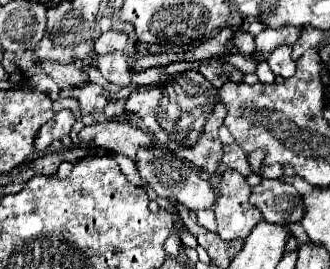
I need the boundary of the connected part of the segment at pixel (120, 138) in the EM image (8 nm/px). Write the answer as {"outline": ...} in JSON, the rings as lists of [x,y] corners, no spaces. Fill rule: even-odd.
{"outline":[[[105,120],[105,122],[95,122],[93,126],[85,126],[79,132],[79,140],[81,144],[89,146],[97,146],[97,148],[105,148],[117,154],[125,154],[131,160],[135,158],[135,152],[139,146],[151,146],[151,138],[139,130],[133,128],[125,122],[117,122],[117,120]]]}

